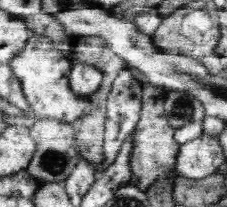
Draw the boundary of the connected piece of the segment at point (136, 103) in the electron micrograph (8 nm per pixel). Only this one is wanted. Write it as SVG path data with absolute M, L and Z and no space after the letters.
M128 66L120 69L115 76L112 88L107 98L107 118L105 122L105 139L103 144L102 160L95 166L96 181L101 180L110 168L115 164L120 155L123 145L129 140L129 137L134 133L135 126L138 124L141 113L141 98L142 89L141 83L134 79Z

